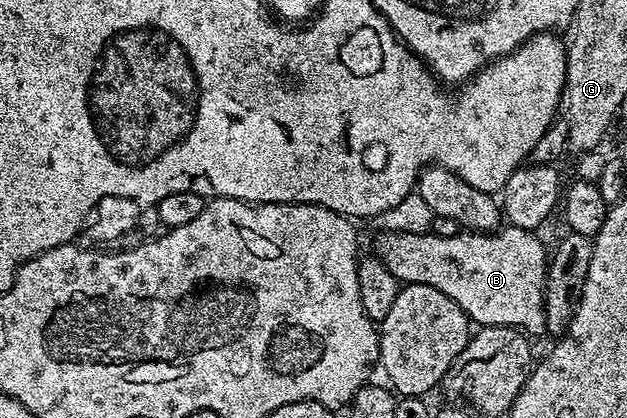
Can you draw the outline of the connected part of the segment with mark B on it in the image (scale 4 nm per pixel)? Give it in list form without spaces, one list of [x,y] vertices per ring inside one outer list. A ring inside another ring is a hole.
[[[507,224],[496,232],[460,232],[455,236],[395,231],[384,231],[378,236],[374,257],[379,258],[401,284],[429,284],[429,288],[445,292],[445,296],[457,303],[476,327],[514,326],[531,336],[546,331],[543,293],[547,290],[549,250],[543,247],[538,233]]]

